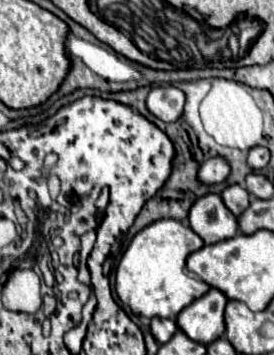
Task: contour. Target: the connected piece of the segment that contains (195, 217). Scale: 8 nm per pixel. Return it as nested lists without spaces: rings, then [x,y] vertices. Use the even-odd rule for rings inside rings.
[[[206,194],[198,198],[198,202],[194,202],[190,208],[188,220],[190,228],[204,240],[204,244],[216,244],[238,234],[236,216],[224,206],[218,194]],[[210,210],[216,212],[214,218],[208,218]]]

